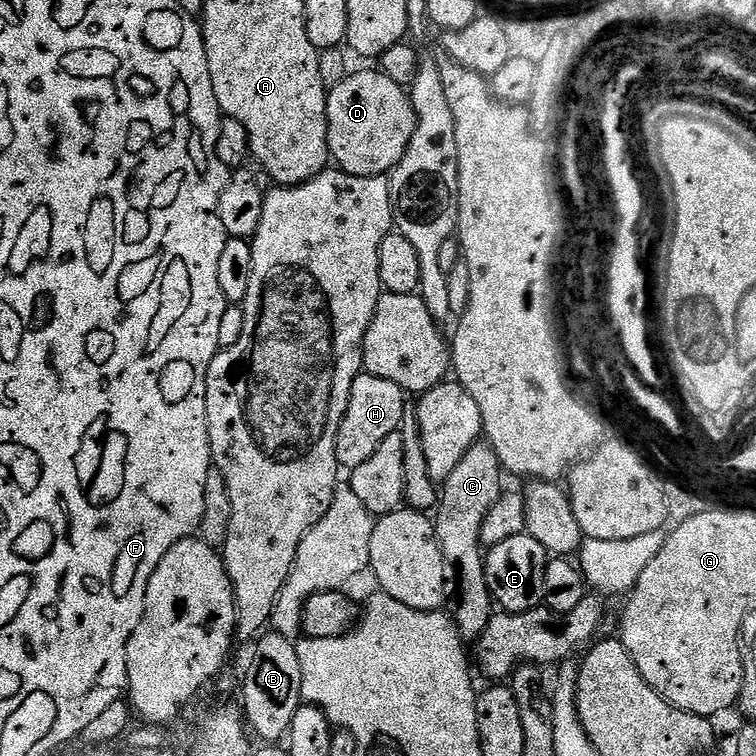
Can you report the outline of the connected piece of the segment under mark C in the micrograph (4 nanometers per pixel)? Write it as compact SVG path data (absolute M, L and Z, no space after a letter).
M478 442L466 450L462 462L458 462L450 478L444 480L434 509L436 541L442 550L446 611L456 624L460 637L466 642L475 642L482 630L486 630L494 614L494 601L484 573L485 553L482 551L480 535L486 514L490 514L494 502L498 502L505 491L504 479L506 473L500 467L498 454L494 454L487 442Z

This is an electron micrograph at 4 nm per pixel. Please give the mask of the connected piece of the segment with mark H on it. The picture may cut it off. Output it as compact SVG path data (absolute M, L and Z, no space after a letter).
M361 371L358 378L354 378L354 386L350 386L350 398L346 406L346 414L338 426L338 438L336 439L336 461L341 469L351 470L362 466L362 462L400 430L400 423L404 417L406 407L406 393L395 382L386 382L386 378L372 376L369 372Z

